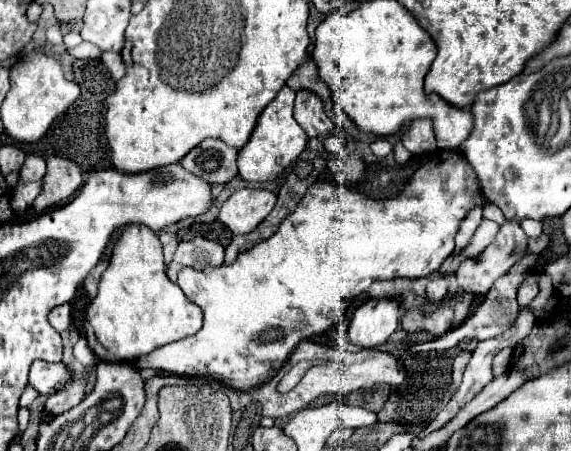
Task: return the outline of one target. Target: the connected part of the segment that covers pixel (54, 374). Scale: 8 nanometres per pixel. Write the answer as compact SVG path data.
M35 361L31 365L31 371L29 371L29 385L39 395L49 395L51 389L65 385L67 379L73 379L73 373L63 363Z

